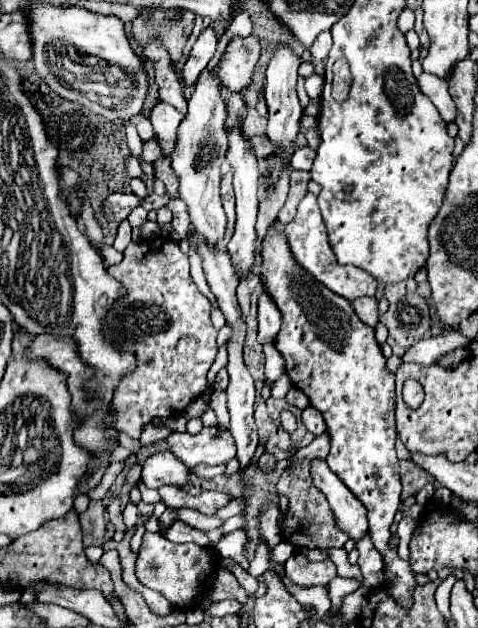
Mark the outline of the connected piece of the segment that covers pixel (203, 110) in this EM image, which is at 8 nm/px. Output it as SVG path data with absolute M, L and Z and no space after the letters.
M205 69L197 79L193 95L189 97L189 115L179 125L177 145L175 151L169 155L169 159L173 171L179 177L179 197L187 203L191 225L209 245L215 247L225 237L225 225L227 225L227 215L223 211L219 195L221 161L225 159L227 151L225 119L227 119L227 109L221 97L219 77Z

